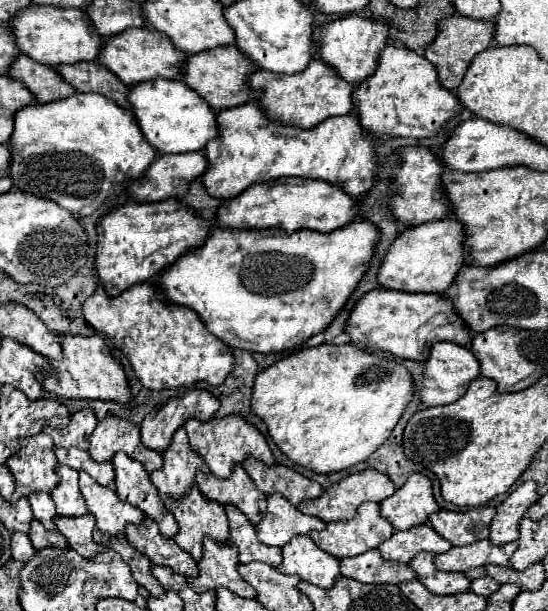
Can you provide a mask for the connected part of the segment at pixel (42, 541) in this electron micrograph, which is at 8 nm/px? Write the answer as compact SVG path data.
M37 519L33 521L31 525L31 533L29 533L29 539L33 543L35 549L45 549L45 547L57 547L57 549L69 549L67 545L67 539L61 537L59 531L53 531L49 533Z

